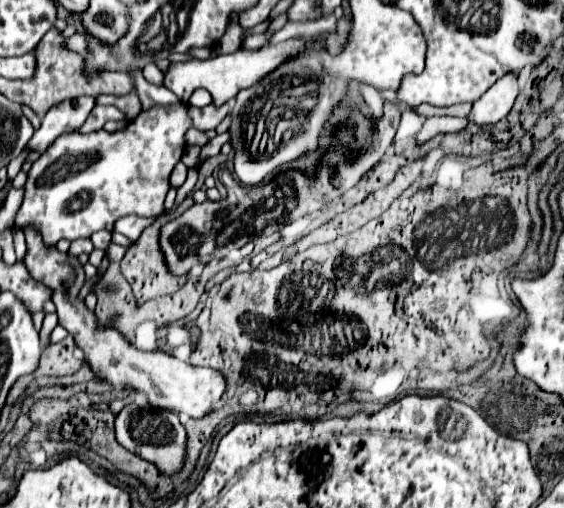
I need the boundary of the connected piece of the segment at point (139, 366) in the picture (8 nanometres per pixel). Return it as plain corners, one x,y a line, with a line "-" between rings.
34,225
26,227
24,231
28,251
24,257
24,263
30,271
30,275
46,285
52,291
52,301
56,305
56,313
60,317
60,325
74,337
76,347
84,351
84,357
92,369
92,373
110,385
122,385
126,389
134,389
140,393
152,407
170,409
174,413
182,411
188,417
204,417
212,411
212,405
222,397
226,389
226,379
222,373
214,369
194,367
190,363
184,363
176,359
170,353
164,351
142,351
132,347
116,329
102,327
82,299
78,299
78,293
86,281
84,267
78,261
78,257
72,257
68,253
58,251
56,247
50,247
42,241
42,235

